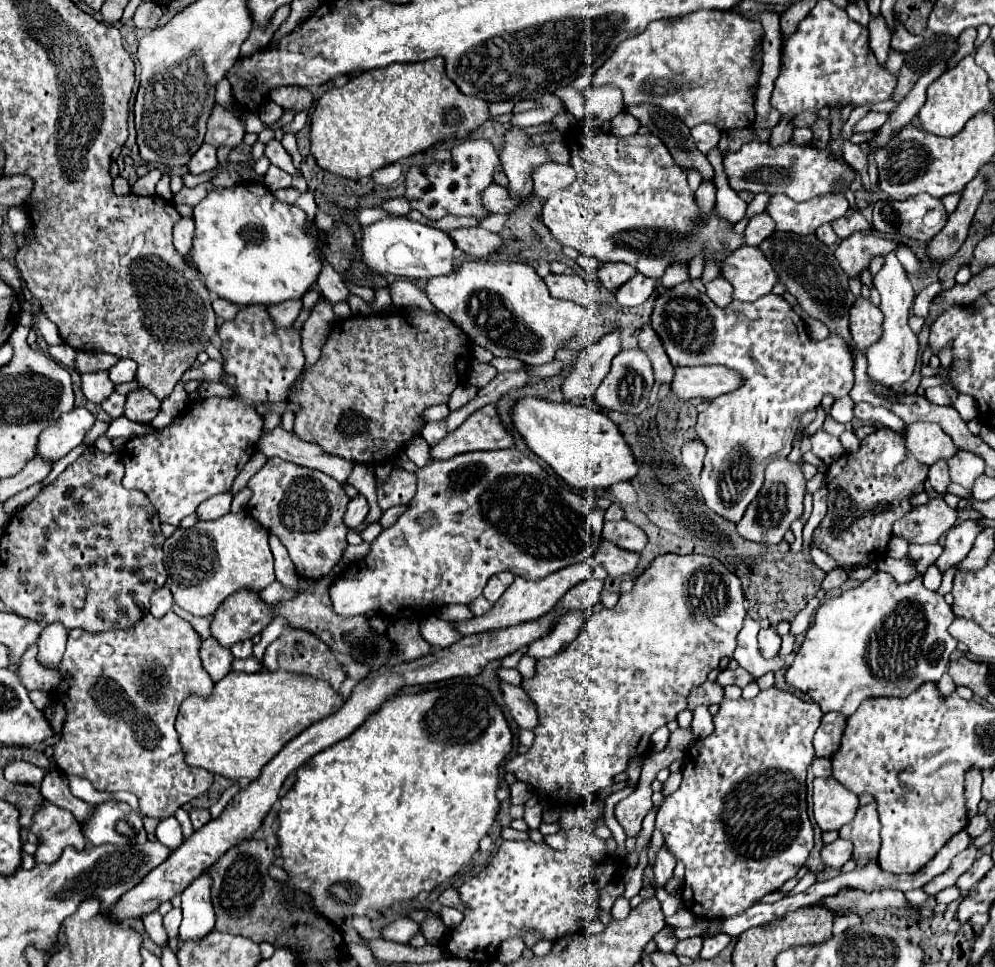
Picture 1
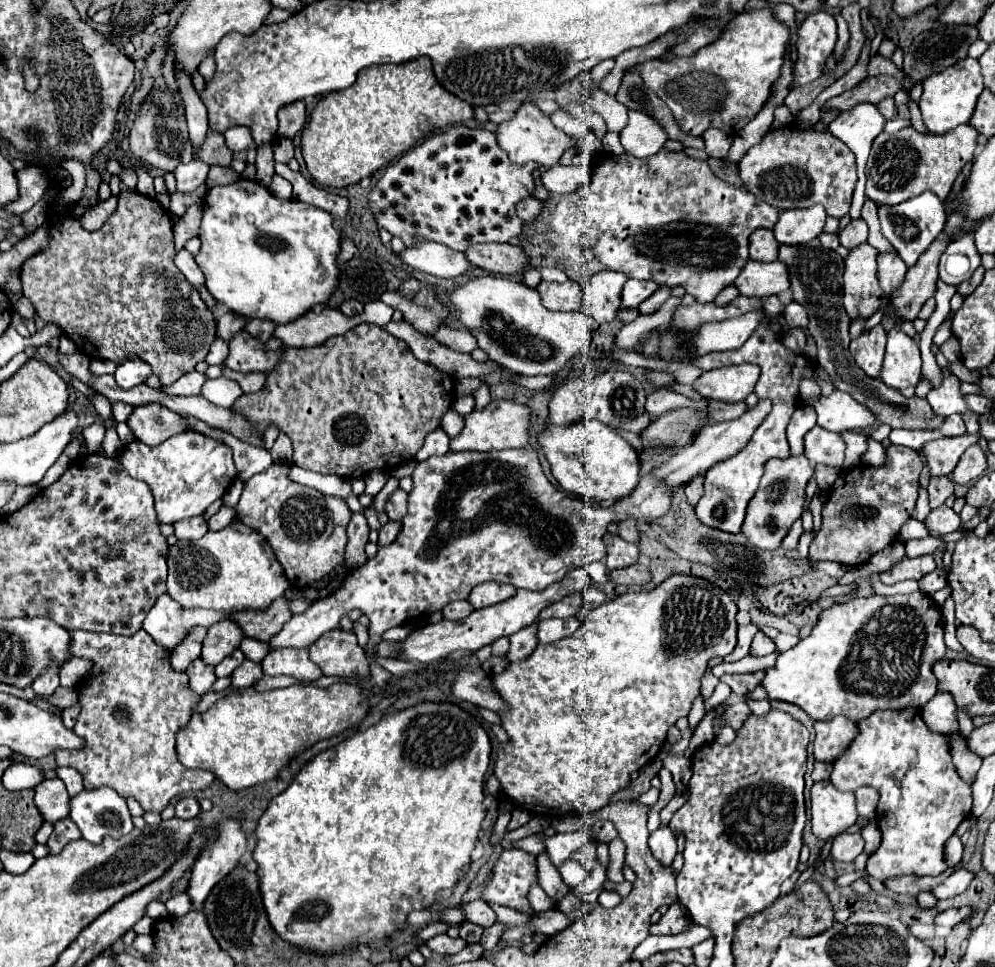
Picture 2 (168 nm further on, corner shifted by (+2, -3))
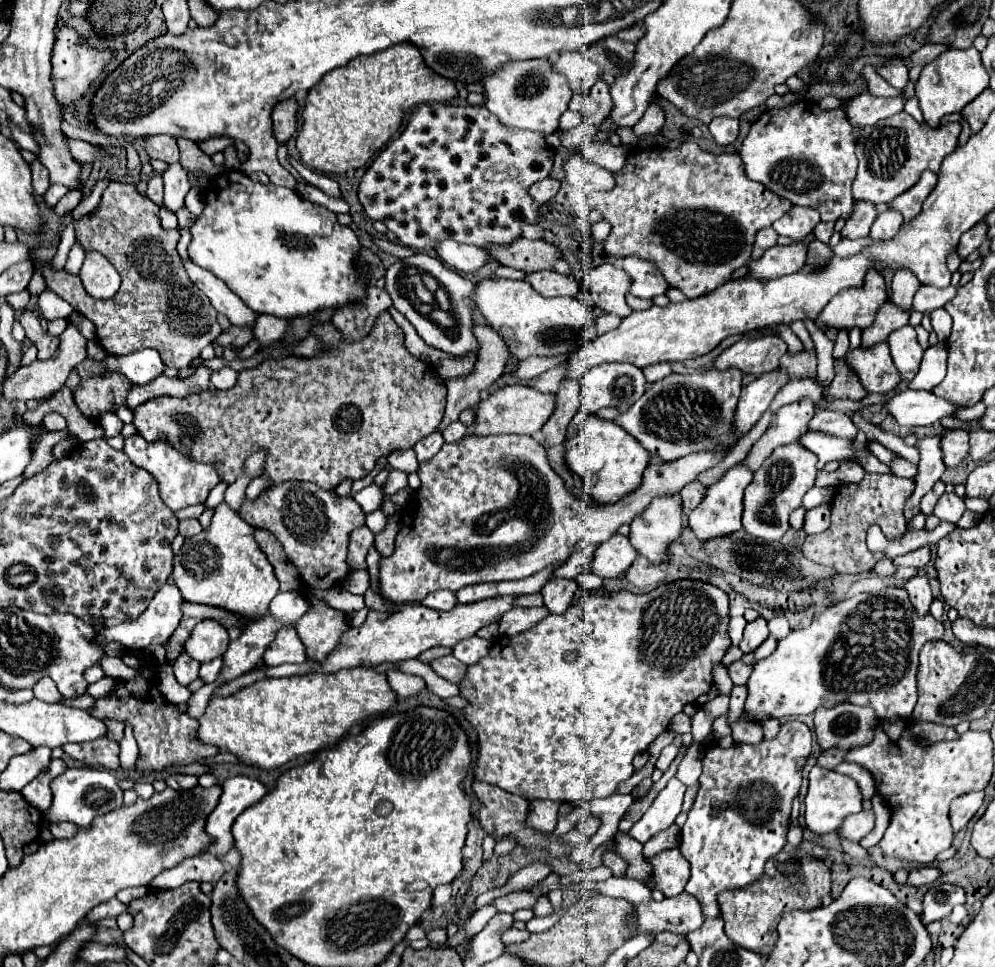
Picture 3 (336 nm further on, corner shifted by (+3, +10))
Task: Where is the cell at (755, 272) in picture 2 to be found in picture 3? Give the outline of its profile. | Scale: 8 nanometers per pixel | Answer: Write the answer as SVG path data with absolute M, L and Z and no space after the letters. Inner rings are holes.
M774 245L760 259L748 261L748 277L754 279L774 279L782 275L792 275L800 271L806 261L806 245Z

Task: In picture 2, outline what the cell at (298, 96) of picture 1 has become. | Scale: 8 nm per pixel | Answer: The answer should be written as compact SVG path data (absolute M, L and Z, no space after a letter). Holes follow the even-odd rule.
M293 102L289 106L283 106L279 110L279 136L293 138L303 128L305 120L307 120L307 114L305 114L303 102Z

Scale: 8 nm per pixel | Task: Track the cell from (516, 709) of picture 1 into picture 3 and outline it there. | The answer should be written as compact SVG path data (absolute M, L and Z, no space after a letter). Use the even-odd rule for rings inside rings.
M448 655L448 657L440 657L440 659L434 659L430 663L430 667L444 679L448 679L450 683L460 683L466 675L466 669L468 665L464 665L462 661L458 661L454 655Z

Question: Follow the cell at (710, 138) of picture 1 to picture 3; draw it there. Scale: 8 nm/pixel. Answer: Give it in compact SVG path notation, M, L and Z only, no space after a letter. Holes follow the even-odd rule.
M716 117L710 123L710 133L718 145L730 145L738 137L738 119L732 117Z

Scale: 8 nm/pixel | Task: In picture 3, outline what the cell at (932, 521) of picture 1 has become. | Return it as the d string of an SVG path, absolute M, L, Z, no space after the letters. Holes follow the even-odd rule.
M944 493L938 499L936 507L934 507L934 515L940 521L952 521L952 523L956 523L962 517L964 509L966 509L964 507L964 499L960 499L956 493Z

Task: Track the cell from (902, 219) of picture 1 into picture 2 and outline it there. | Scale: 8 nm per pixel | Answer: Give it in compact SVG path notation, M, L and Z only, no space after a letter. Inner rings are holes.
M923 192L917 198L911 198L909 202L901 202L897 206L881 206L879 220L883 236L893 244L907 268L911 268L913 262L917 262L919 256L929 248L929 244L941 234L947 218L943 202L933 192Z

